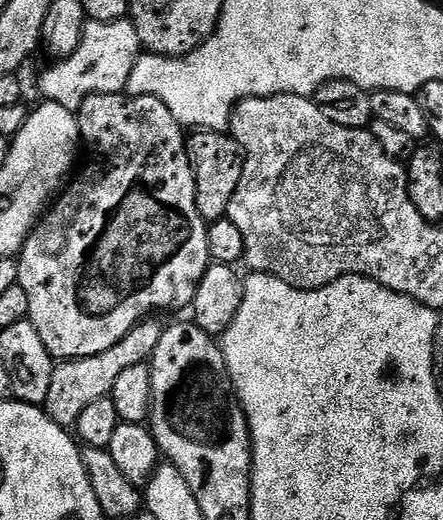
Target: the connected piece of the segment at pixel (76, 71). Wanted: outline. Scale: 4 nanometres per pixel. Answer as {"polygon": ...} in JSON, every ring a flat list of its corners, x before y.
{"polygon":[[131,20,110,23,89,21,84,27,82,43,78,43,78,51,52,63,52,66,41,75,41,98,76,111,86,98,95,93,123,93,128,88,130,71,134,71,134,63,141,53,138,31]]}

